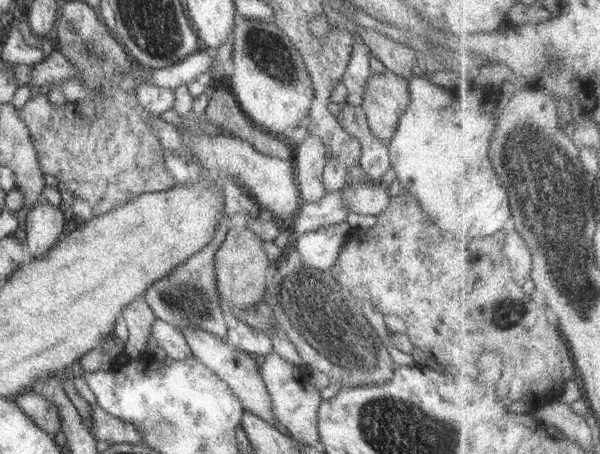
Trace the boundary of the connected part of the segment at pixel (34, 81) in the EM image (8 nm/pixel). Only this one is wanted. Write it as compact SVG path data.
M58 50L53 52L41 63L31 65L31 81L28 88L41 87L43 85L59 85L63 81L77 79L77 69L74 62Z

